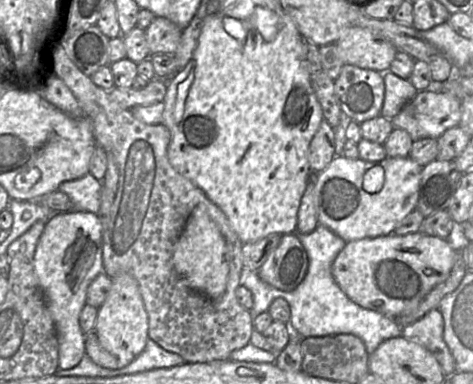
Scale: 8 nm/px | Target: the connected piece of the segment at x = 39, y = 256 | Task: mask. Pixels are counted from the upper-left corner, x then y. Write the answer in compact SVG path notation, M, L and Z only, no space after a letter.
M86 211L62 212L51 218L39 238L34 269L56 327L59 342L58 368L75 367L85 355L85 336L79 317L86 305L87 289L103 272L103 223L97 214Z

